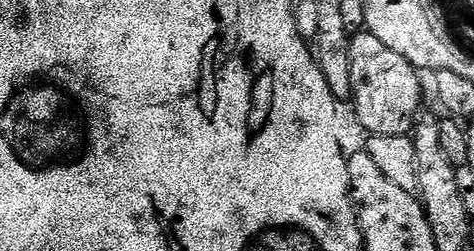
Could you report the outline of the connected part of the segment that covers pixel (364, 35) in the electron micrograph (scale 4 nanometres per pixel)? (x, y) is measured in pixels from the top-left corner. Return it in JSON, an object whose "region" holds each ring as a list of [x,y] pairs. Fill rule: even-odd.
{"region":[[[365,29],[351,38],[350,60],[354,90],[352,104],[358,114],[359,125],[370,135],[409,136],[415,130],[414,114],[422,103],[419,72],[408,61],[404,61],[400,53],[392,53],[392,49],[384,46],[380,37],[372,37],[372,33]]]}

